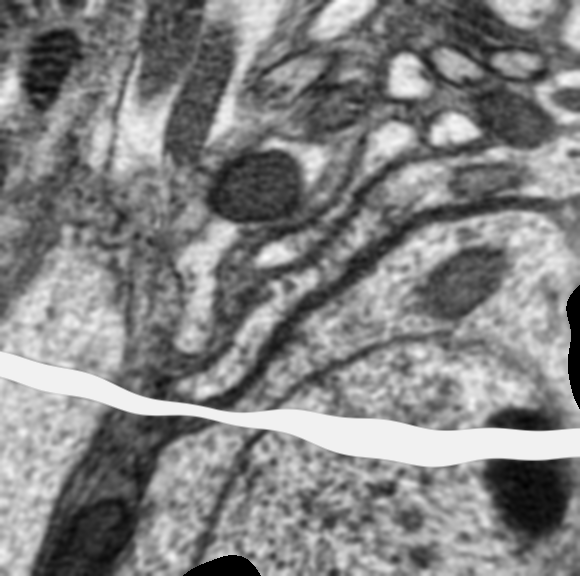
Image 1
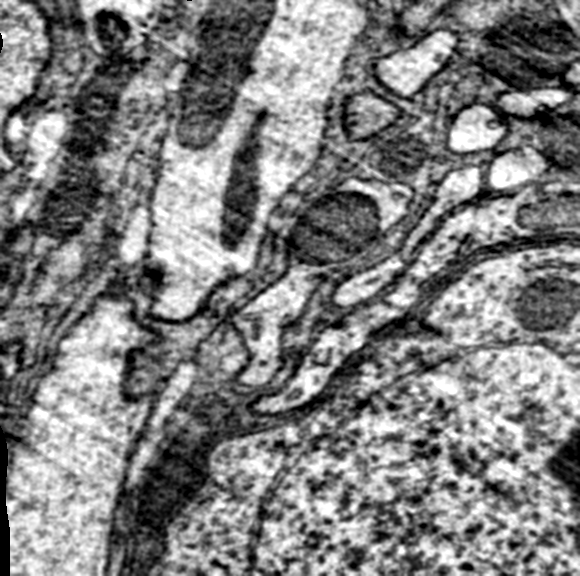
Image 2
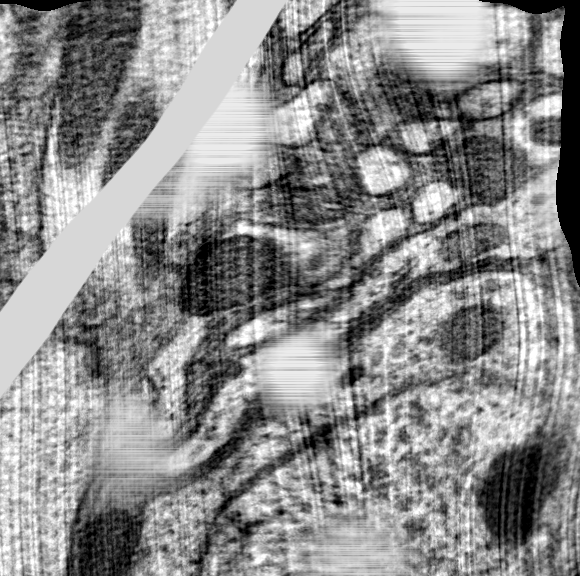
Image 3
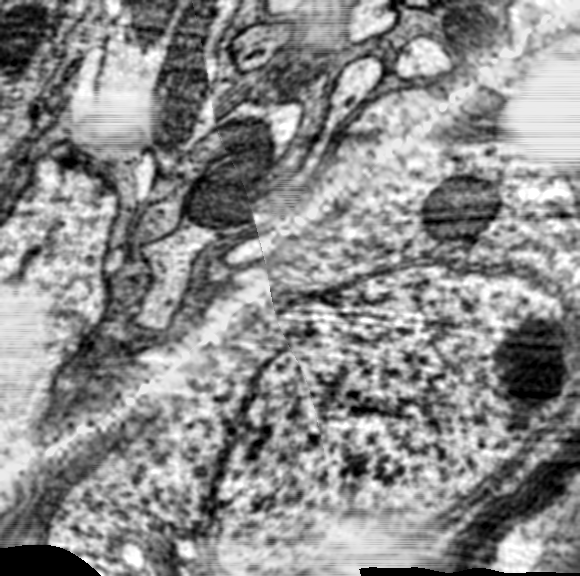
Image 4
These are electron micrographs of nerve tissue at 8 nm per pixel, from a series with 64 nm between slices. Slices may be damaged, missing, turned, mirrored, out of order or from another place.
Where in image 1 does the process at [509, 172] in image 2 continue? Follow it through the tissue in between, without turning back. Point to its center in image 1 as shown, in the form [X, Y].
[450, 129]

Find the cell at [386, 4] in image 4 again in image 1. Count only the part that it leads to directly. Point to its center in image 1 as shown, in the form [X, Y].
[409, 75]

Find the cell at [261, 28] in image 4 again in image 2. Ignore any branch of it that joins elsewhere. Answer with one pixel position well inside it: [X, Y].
[365, 114]

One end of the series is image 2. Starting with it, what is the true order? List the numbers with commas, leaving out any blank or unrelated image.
2, 3, 1, 4

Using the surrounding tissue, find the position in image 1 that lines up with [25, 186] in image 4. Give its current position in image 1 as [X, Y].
[45, 232]

